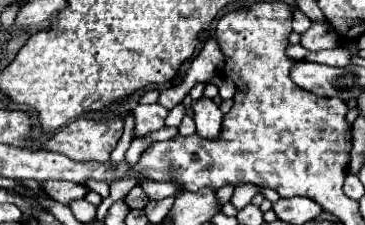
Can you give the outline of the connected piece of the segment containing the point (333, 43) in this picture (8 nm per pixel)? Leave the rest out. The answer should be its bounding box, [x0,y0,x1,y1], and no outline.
[301,23,342,51]

